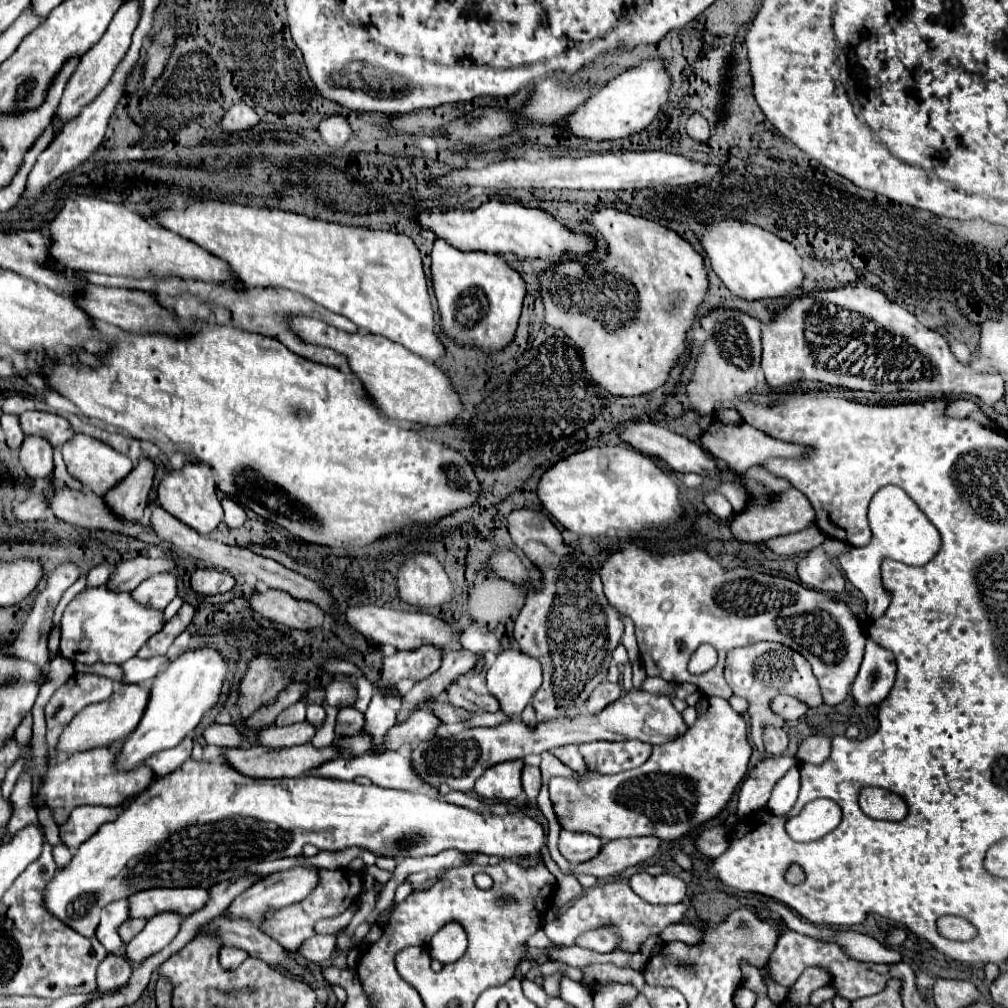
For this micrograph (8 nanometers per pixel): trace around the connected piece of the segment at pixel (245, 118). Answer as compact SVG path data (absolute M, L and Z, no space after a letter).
M238 103L234 105L226 117L222 119L222 131L226 135L232 135L232 133L242 133L242 131L248 131L252 127L256 127L258 123L258 115L244 103Z

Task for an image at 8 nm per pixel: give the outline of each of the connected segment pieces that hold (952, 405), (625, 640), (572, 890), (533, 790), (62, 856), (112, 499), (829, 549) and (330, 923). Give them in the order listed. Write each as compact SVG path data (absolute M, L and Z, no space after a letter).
M950 401L948 405L946 405L946 411L944 411L948 417L958 417L958 419L962 419L962 417L968 417L968 419L974 419L974 421L978 421L978 423L982 423L982 425L988 425L990 421L982 415L982 411L978 409L978 405L974 405L972 401Z
M622 616L622 621L624 621L624 634L622 636L622 644L627 650L629 661L634 664L639 661L639 648L635 636L635 627L633 621L626 617Z
M546 845L542 847L540 853L544 857L546 867L557 879L556 893L554 893L554 895L556 895L556 909L558 909L558 907L566 905L566 903L570 903L572 899L576 899L576 897L584 891L584 887L578 883L576 877L564 875L564 873L561 872L559 867L552 860Z
M524 763L524 769L522 769L522 789L524 789L527 800L536 800L540 792L540 785L542 785L540 769L536 765Z
M64 843L54 845L54 861L58 867L62 867L64 863L70 863L70 859L72 859L72 851L68 847L64 847Z
M140 459L140 463L130 471L130 475L122 479L122 483L118 483L118 487L110 491L110 495L104 497L104 503L114 517L124 523L142 523L154 473L154 463L150 459Z
M826 538L818 547L798 559L800 581L816 591L844 591L844 577L838 565L838 555L848 553L850 546L835 538Z
M348 909L344 911L342 915L338 917L330 917L330 919L320 919L316 925L314 925L314 931L318 935L338 935L342 929L346 929L346 925L352 921L354 917L354 909Z

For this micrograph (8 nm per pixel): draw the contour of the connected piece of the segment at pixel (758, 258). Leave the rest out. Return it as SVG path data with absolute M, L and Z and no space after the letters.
M732 219L718 221L714 225L706 225L706 231L702 231L700 241L706 249L706 255L710 257L716 275L740 299L792 299L802 289L802 257L796 253L794 245L778 239L762 227Z

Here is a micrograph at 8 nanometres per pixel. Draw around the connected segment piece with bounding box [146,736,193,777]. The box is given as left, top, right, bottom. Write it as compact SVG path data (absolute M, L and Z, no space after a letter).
M187 736L178 747L170 749L170 751L160 751L158 755L152 755L146 761L146 765L150 765L154 771L158 771L158 777L164 777L164 775L168 775L168 773L181 767L186 759L190 758L192 750L192 738Z

